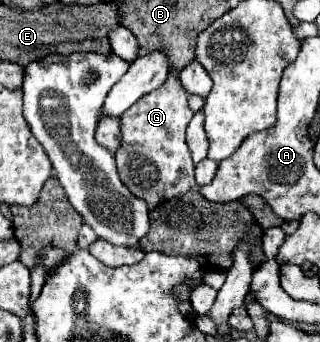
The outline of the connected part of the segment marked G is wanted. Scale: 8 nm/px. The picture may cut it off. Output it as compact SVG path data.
M170 71L162 87L140 97L120 117L122 143L114 153L118 173L122 183L132 191L132 195L148 203L148 209L156 207L164 199L184 195L196 185L194 163L184 139L186 127L194 113L188 107L190 93L184 89L176 75L178 75L176 71Z

